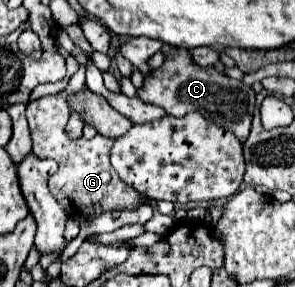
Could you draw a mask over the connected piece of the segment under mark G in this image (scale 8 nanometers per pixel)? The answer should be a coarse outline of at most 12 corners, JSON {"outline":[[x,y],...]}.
{"outline":[[62,97],[30,101],[32,153],[68,217],[152,203],[110,167],[114,139],[72,139]]}

